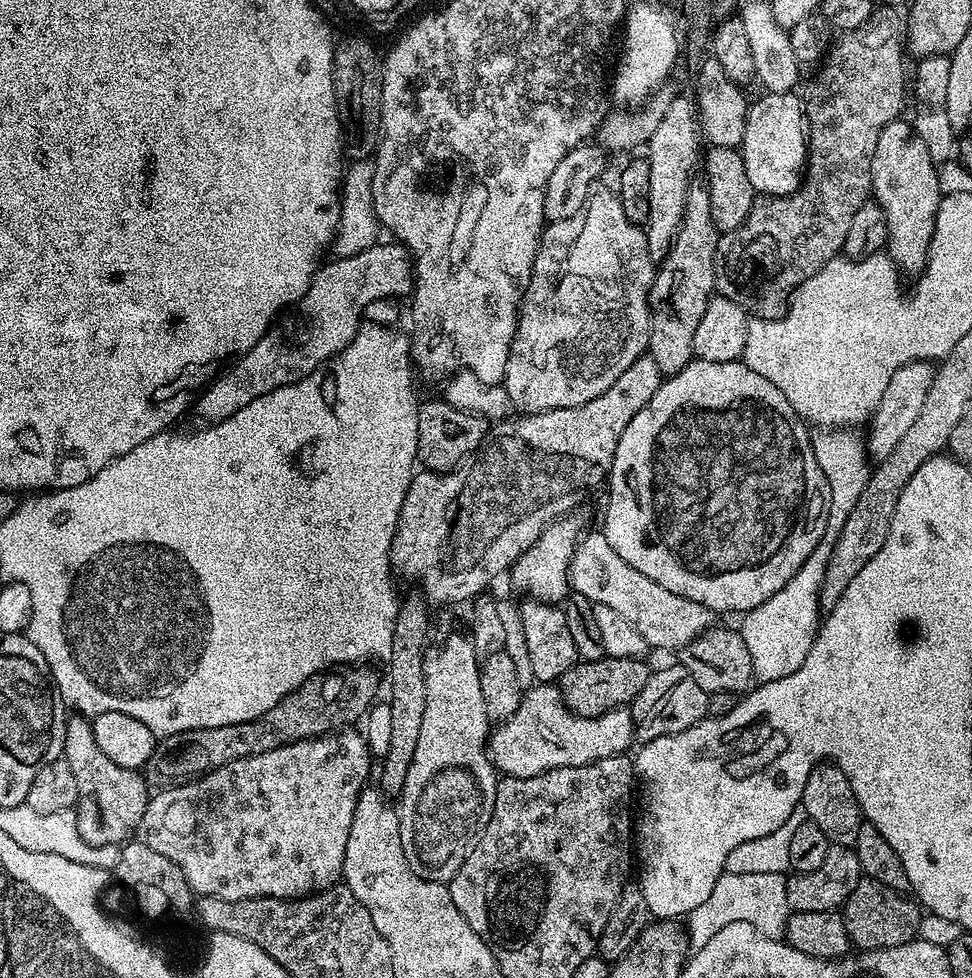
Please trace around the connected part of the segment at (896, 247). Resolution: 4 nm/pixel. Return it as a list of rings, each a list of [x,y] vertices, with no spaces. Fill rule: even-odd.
[[[901,118],[890,122],[878,134],[878,146],[870,162],[872,196],[885,214],[888,231],[886,251],[905,273],[919,273],[928,260],[930,242],[934,234],[936,211],[942,199],[937,176],[938,166],[930,158],[930,152],[915,127]]]

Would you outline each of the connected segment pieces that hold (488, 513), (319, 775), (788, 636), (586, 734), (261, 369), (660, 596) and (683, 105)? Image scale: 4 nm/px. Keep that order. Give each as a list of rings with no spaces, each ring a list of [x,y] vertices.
[[[645,354],[638,357],[626,370],[622,370],[622,374],[618,374],[614,386],[610,386],[610,390],[606,390],[598,398],[594,398],[577,408],[559,408],[558,410],[550,410],[549,412],[530,412],[505,418],[493,423],[488,435],[484,438],[483,444],[467,458],[461,460],[452,471],[417,471],[413,475],[410,486],[406,490],[406,498],[402,502],[398,526],[392,539],[390,562],[392,563],[393,573],[397,577],[405,576],[408,580],[417,580],[418,583],[424,584],[422,592],[429,601],[445,600],[448,604],[460,604],[463,600],[469,599],[468,601],[471,601],[473,598],[479,597],[487,589],[484,587],[499,572],[507,573],[512,565],[516,563],[519,556],[526,550],[530,550],[530,546],[534,546],[534,542],[544,533],[544,529],[553,520],[569,515],[575,509],[572,508],[575,504],[583,502],[584,495],[587,494],[588,487],[591,486],[592,479],[596,476],[596,464],[600,464],[601,473],[606,474],[611,470],[612,463],[614,462],[614,450],[618,450],[618,438],[622,438],[622,430],[626,430],[626,426],[630,426],[630,418],[634,418],[634,414],[638,414],[638,410],[642,410],[642,406],[646,406],[646,402],[650,402],[650,398],[654,398],[654,394],[659,390],[661,383],[662,377],[658,370],[658,362],[654,362],[652,356]]]
[[[341,730],[335,734],[315,736],[309,740],[299,740],[293,744],[278,746],[274,750],[266,750],[266,754],[238,758],[186,784],[153,791],[149,795],[148,805],[139,826],[139,831],[144,832],[143,843],[148,844],[150,850],[158,850],[158,854],[170,858],[170,862],[174,862],[174,866],[182,870],[189,889],[196,896],[217,896],[227,900],[249,900],[259,896],[269,896],[275,900],[298,900],[302,896],[311,896],[313,892],[321,892],[331,888],[333,884],[341,883],[344,875],[346,838],[350,838],[350,822],[354,822],[354,810],[360,793],[369,783],[368,771],[371,768],[373,771],[374,768],[374,757],[368,751],[368,744],[364,741],[363,735],[359,731],[352,731],[356,730]]]
[[[824,430],[821,436],[812,436],[814,458],[818,458],[818,466],[822,466],[822,474],[826,474],[828,483],[828,525],[824,536],[814,554],[806,558],[798,574],[794,574],[794,578],[790,578],[790,582],[786,582],[786,586],[774,594],[774,598],[766,598],[762,606],[743,613],[741,620],[744,621],[738,624],[739,634],[746,642],[746,650],[750,650],[753,677],[759,683],[774,682],[794,674],[794,670],[806,662],[806,654],[810,654],[810,646],[822,620],[820,587],[831,560],[832,547],[838,542],[846,518],[867,485],[870,473],[870,457],[865,441],[861,437],[859,440],[852,432],[855,431]]]
[[[540,686],[529,687],[525,691],[518,710],[514,710],[510,719],[503,721],[497,728],[500,729],[497,732],[495,729],[490,736],[492,763],[504,776],[517,776],[518,778],[530,778],[555,768],[593,764],[602,758],[627,753],[629,751],[628,747],[634,744],[631,707],[615,708],[601,716],[579,716],[564,705],[564,700],[561,698],[559,691],[545,690]]]
[[[378,242],[373,248],[362,250],[357,256],[342,256],[332,258],[329,264],[328,261],[321,263],[316,273],[312,275],[306,294],[298,301],[300,321],[289,332],[265,331],[264,337],[250,351],[235,357],[233,364],[203,389],[194,404],[194,412],[196,408],[197,414],[204,419],[201,421],[216,423],[225,420],[242,406],[250,406],[254,398],[262,398],[262,394],[270,394],[275,388],[281,388],[287,384],[297,384],[299,380],[310,375],[315,368],[320,367],[321,364],[327,364],[333,356],[340,355],[340,351],[356,336],[366,306],[369,306],[370,302],[388,297],[411,297],[414,287],[413,257],[403,244],[391,243]]]
[[[600,530],[590,533],[589,536],[588,533],[581,535],[574,550],[574,558],[570,562],[568,582],[571,591],[586,594],[586,598],[590,598],[593,604],[605,604],[610,606],[610,610],[622,614],[622,618],[626,618],[626,622],[630,622],[630,626],[634,626],[638,630],[638,634],[642,634],[642,638],[646,638],[648,647],[652,650],[685,648],[691,640],[699,638],[707,628],[713,627],[714,624],[714,620],[712,620],[714,613],[711,609],[702,607],[698,602],[690,602],[690,598],[670,594],[670,590],[666,590],[666,586],[658,586],[658,582],[646,578],[646,574],[634,570],[634,566],[630,566],[630,562],[625,562],[619,554],[614,554],[614,546],[610,546],[610,542],[606,542],[603,531]]]
[[[673,95],[662,114],[662,122],[658,122],[658,130],[654,130],[646,145],[646,159],[650,166],[650,218],[646,231],[653,262],[666,258],[682,226],[682,214],[686,210],[686,190],[694,180],[692,167],[695,164],[697,167],[698,157],[702,152],[700,144],[702,145],[702,137],[695,99],[691,95]]]

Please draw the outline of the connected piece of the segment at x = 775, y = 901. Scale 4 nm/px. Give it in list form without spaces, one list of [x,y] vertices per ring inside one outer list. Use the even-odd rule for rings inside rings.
[[[724,872],[716,883],[714,890],[710,890],[710,898],[702,902],[686,917],[686,931],[688,942],[693,949],[706,946],[714,934],[722,926],[730,926],[730,922],[750,922],[762,934],[767,936],[783,937],[784,925],[788,923],[790,909],[786,902],[786,886],[788,885],[785,873],[778,874],[730,874]]]

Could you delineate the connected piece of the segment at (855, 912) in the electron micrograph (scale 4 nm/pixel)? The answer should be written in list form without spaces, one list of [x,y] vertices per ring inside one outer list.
[[[862,878],[844,903],[842,915],[846,924],[846,934],[853,945],[857,949],[860,947],[860,950],[867,950],[902,946],[917,939],[922,908],[915,899],[882,886],[882,882]]]

